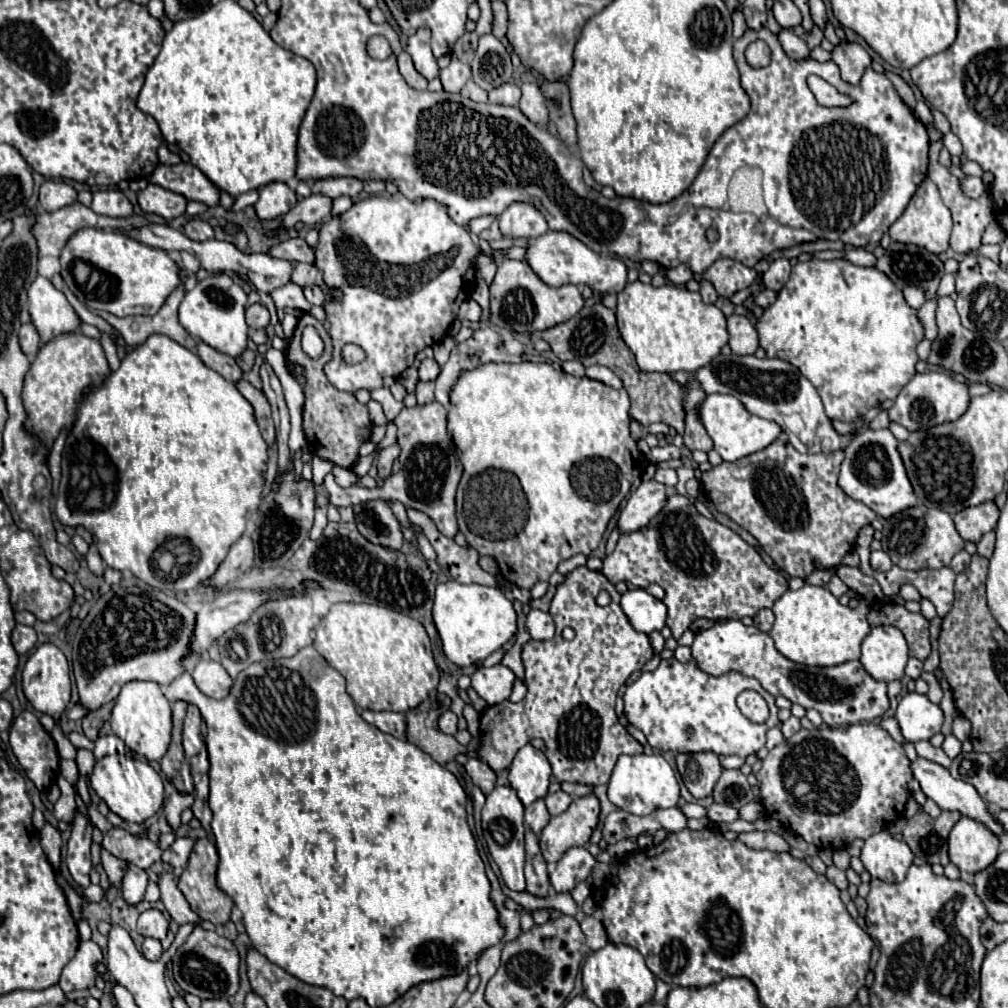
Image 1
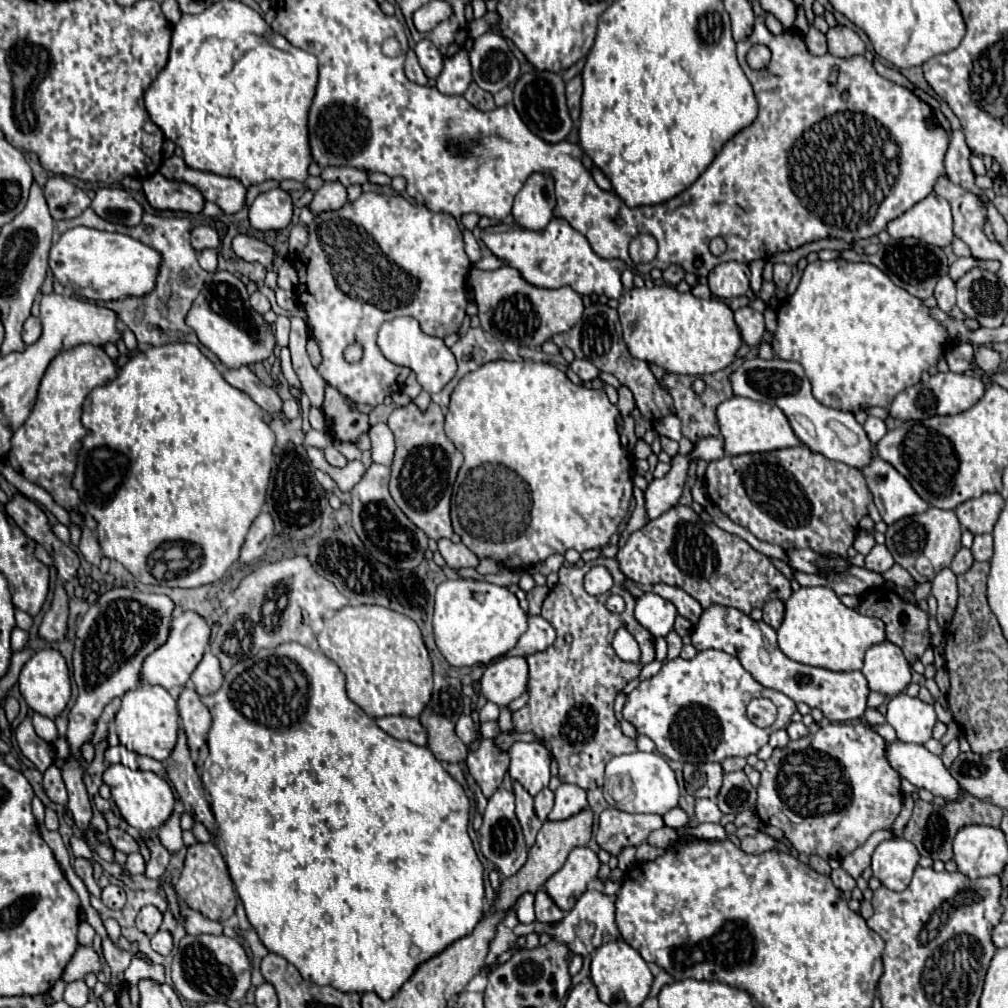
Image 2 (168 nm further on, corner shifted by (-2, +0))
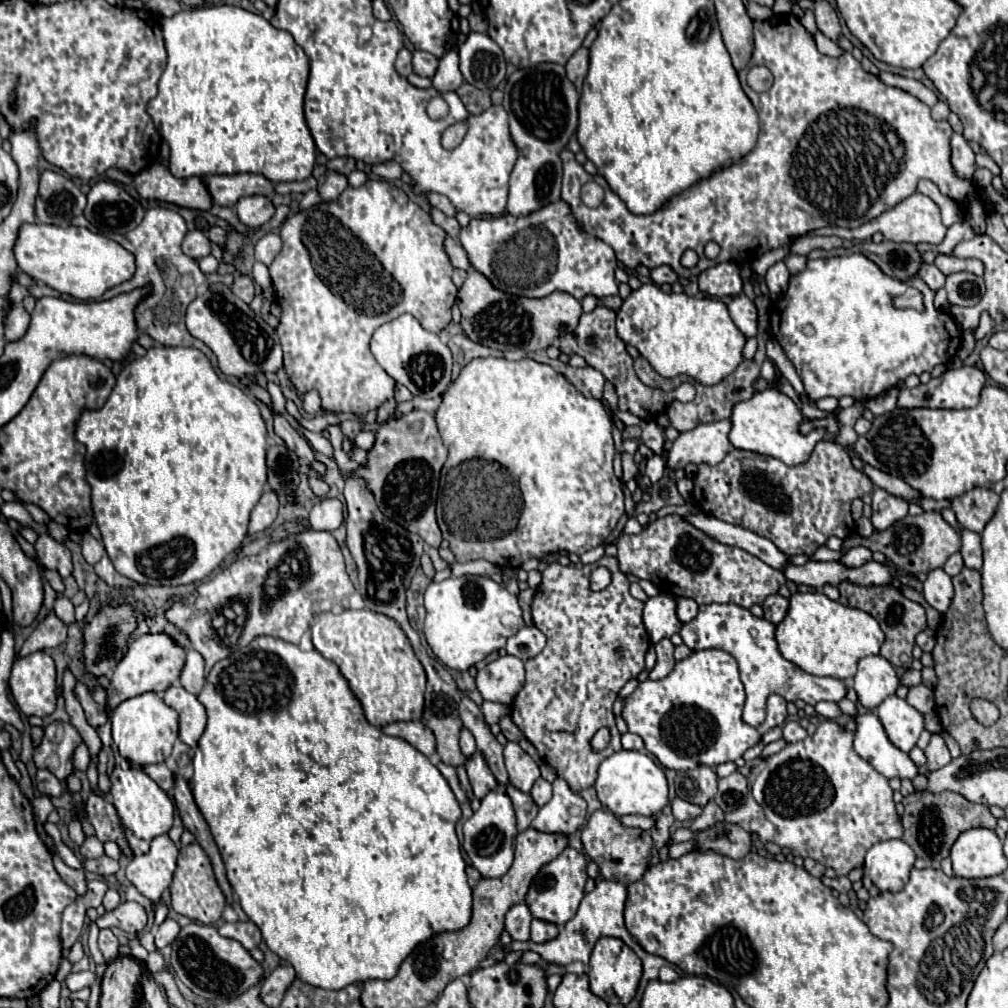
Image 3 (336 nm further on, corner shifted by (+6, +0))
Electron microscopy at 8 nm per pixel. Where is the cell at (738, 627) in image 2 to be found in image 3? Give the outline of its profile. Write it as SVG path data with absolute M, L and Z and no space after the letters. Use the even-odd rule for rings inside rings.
M711 603L699 607L699 613L693 621L685 623L679 631L683 643L689 649L721 649L733 655L739 663L741 681L745 685L747 701L743 707L743 721L757 727L757 723L765 721L765 701L771 693L785 697L787 701L805 701L809 705L817 705L819 701L839 703L847 695L847 683L835 677L815 677L783 659L775 643L775 625L767 619L759 619L751 615L749 609L739 607L735 603Z

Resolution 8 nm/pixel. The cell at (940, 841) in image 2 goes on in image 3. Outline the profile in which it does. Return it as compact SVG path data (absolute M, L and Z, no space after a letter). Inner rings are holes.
M915 791L913 795L903 797L905 813L901 817L903 823L903 841L915 851L917 857L931 859L931 861L941 861L949 857L951 845L959 837L959 833L973 829L973 827L987 827L993 829L997 825L997 819L991 815L989 807L977 805L967 801L965 797L957 793L927 793L927 791Z

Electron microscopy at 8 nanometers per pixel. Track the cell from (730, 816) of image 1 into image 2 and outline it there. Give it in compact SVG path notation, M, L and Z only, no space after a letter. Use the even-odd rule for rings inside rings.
M695 799L695 817L699 823L719 823L723 813L711 799Z

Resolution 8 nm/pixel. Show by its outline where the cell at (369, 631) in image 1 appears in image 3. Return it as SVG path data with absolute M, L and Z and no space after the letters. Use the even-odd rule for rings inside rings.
M345 609L343 613L321 613L311 625L311 633L315 649L339 667L371 725L421 719L425 669L397 621L369 609Z

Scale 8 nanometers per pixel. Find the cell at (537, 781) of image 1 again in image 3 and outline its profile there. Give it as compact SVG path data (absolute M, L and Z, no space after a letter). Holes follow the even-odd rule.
M507 743L505 745L505 765L509 771L509 781L523 793L529 793L533 783L541 777L537 763L517 745L517 743Z

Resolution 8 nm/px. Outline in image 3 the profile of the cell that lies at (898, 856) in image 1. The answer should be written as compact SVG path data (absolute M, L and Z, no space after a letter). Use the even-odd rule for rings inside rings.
M881 841L875 843L865 855L865 875L881 891L901 891L909 881L909 871L915 863L915 853L901 841Z

